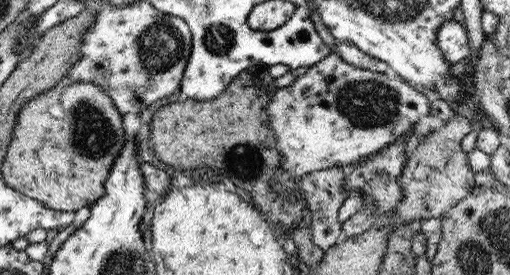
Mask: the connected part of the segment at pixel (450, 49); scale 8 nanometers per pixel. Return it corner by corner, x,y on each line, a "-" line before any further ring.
459,17
447,20
441,25
437,41
445,59
451,65
470,55
471,46
468,29

